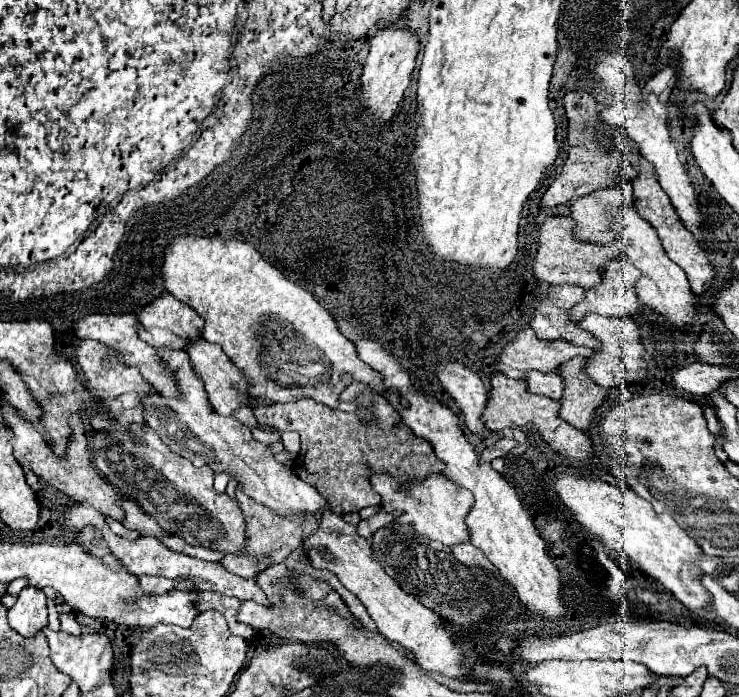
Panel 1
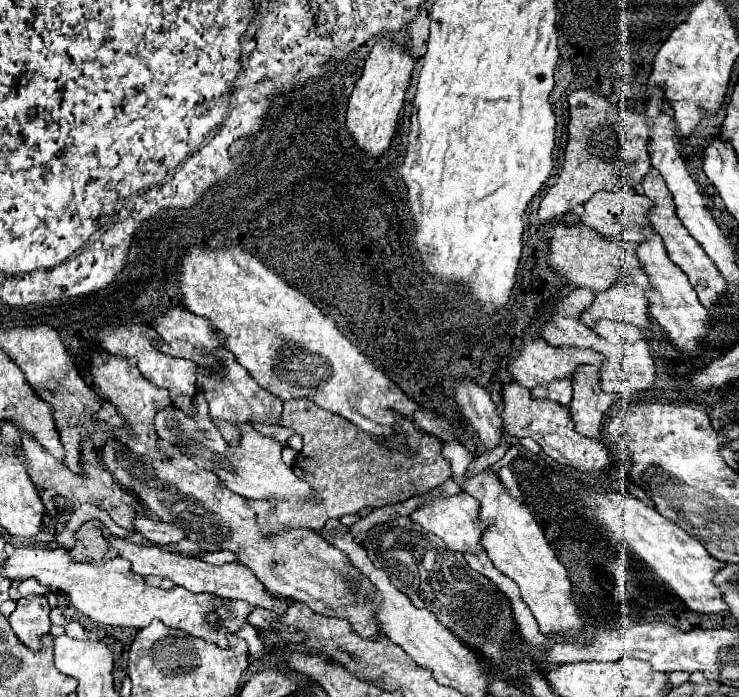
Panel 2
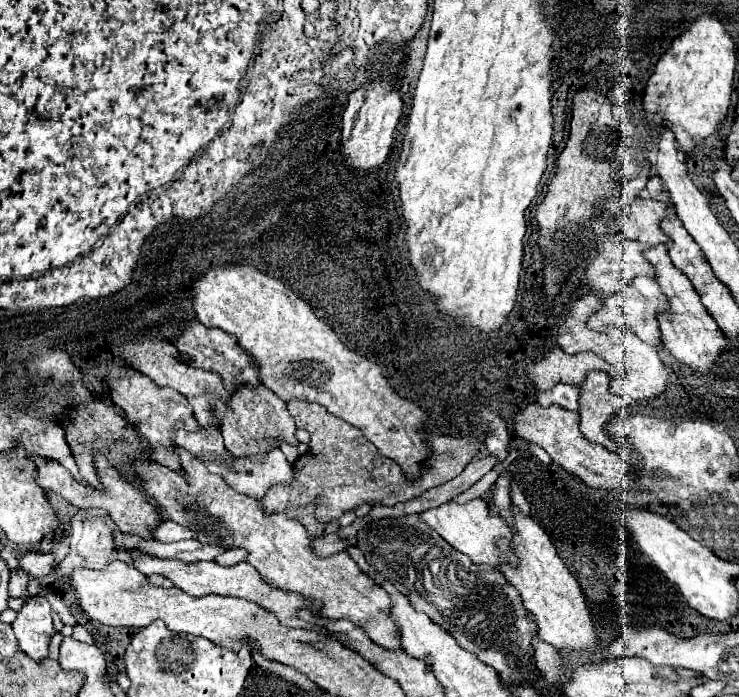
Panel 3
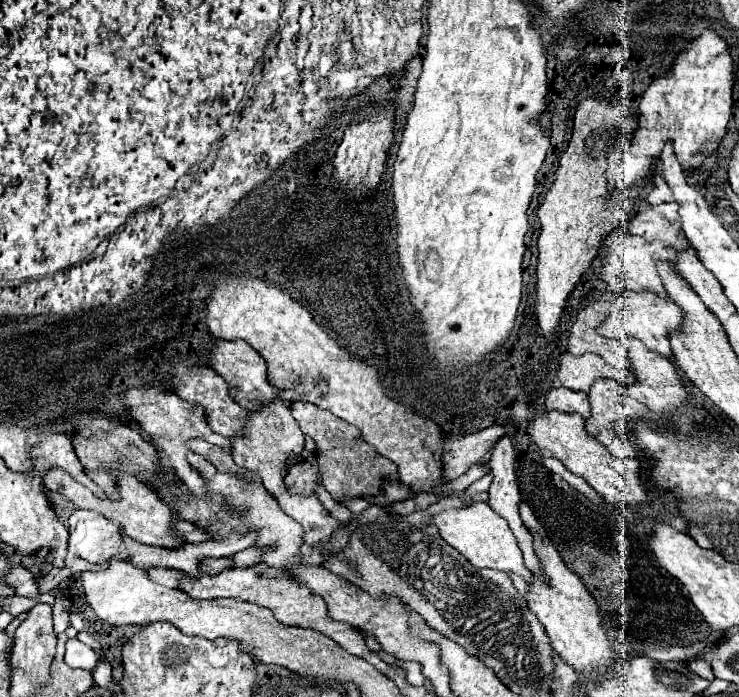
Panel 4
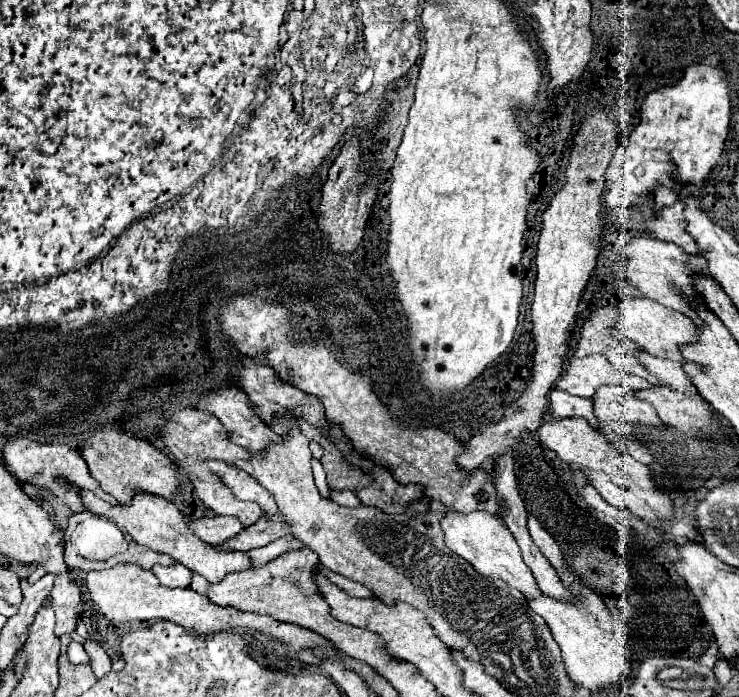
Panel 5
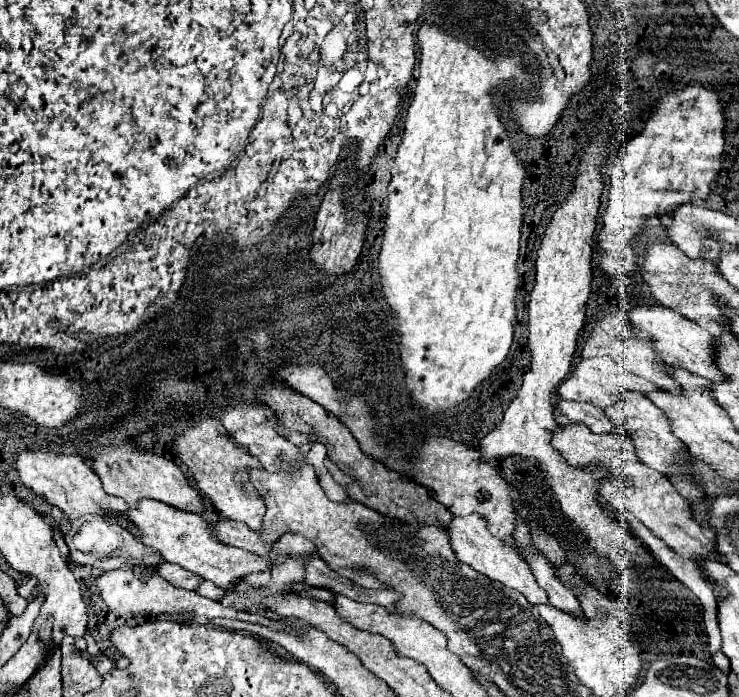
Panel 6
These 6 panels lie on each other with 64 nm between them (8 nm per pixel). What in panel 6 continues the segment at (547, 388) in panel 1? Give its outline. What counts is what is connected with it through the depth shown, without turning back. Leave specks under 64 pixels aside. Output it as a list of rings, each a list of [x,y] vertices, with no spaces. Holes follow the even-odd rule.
[[[560,394],[556,398],[556,410],[564,414],[570,422],[584,422],[592,432],[616,432],[616,424],[612,424],[602,408],[596,408],[594,404],[586,402],[574,402],[574,400],[564,400]]]

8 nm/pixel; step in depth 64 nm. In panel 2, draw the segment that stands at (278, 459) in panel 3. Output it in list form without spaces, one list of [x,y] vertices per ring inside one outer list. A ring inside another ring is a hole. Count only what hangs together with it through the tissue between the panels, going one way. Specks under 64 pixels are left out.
[[[202,390],[194,394],[194,410],[196,414],[184,414],[180,408],[168,408],[168,412],[156,412],[156,432],[160,438],[168,440],[180,452],[184,452],[190,460],[196,460],[196,466],[214,472],[220,480],[226,482],[226,488],[232,492],[252,498],[252,500],[290,500],[290,498],[304,498],[308,500],[312,488],[300,480],[290,466],[286,466],[280,458],[282,446],[262,434],[258,434],[252,426],[244,424],[240,428],[240,448],[232,448],[232,444],[224,444],[220,430],[216,428],[214,420],[208,414],[208,404],[202,396]]]

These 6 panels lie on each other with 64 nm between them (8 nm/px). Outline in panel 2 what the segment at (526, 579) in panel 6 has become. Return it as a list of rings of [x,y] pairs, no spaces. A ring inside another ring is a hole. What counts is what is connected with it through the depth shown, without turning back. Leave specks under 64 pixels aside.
[[[458,492],[454,496],[428,496],[424,504],[418,506],[418,510],[414,510],[410,514],[410,518],[420,524],[426,532],[436,534],[440,540],[444,540],[444,544],[452,550],[464,552],[478,552],[482,550],[480,546],[480,536],[484,530],[482,522],[476,522],[476,514],[480,510],[480,504],[474,496],[470,496],[468,492]]]

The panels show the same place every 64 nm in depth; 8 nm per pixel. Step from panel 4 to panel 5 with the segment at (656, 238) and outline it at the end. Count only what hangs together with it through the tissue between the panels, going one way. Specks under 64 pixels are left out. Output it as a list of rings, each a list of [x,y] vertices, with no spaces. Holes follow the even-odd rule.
[[[678,200],[672,206],[660,208],[660,212],[644,224],[644,232],[650,238],[658,238],[664,242],[678,244],[688,254],[698,254],[698,248],[692,240],[692,236],[686,232],[686,220],[684,220],[684,204]]]

